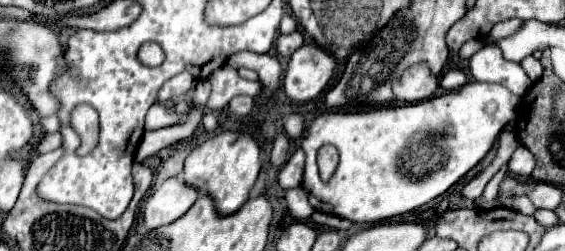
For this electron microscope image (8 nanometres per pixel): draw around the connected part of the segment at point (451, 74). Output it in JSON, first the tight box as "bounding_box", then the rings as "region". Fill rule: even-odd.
{"bounding_box":[440,71,466,91],"region":[[[448,71],[442,79],[440,79],[440,87],[446,91],[454,91],[458,87],[462,87],[466,83],[466,75],[462,71]]]}

